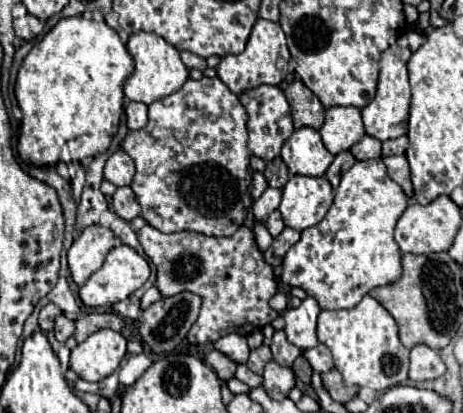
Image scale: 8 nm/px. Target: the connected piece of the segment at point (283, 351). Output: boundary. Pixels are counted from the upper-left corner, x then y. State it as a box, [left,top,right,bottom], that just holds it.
[270,331,302,367]

